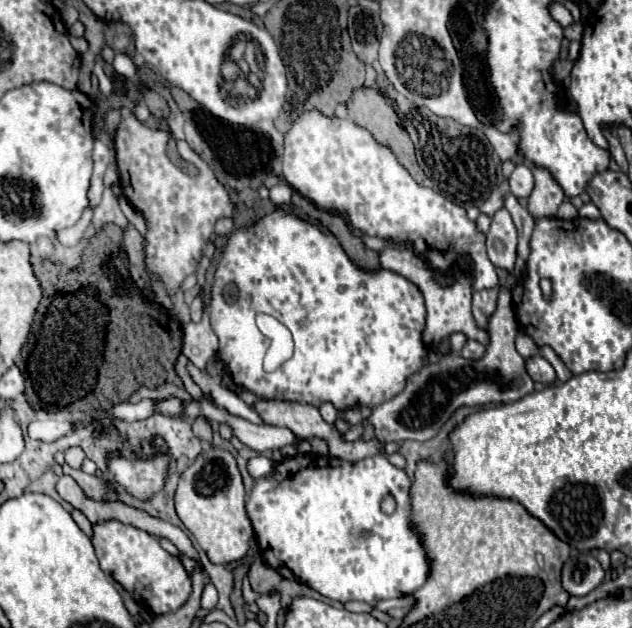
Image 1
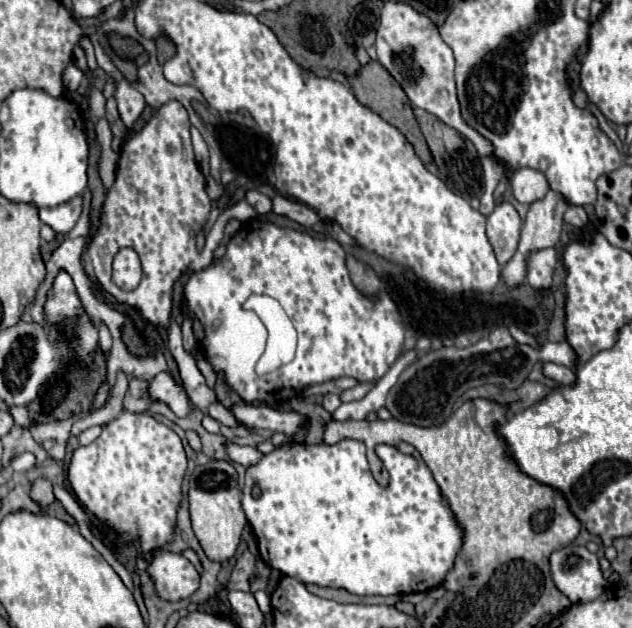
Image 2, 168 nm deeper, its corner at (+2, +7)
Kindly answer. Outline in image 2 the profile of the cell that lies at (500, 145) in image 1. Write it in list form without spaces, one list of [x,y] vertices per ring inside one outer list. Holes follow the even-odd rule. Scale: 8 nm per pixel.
[[[385,2],[381,10],[375,48],[377,48],[377,60],[403,86],[413,106],[435,114],[441,122],[459,130],[465,138],[469,138],[475,144],[481,156],[491,154],[493,148],[489,148],[489,142],[483,136],[477,136],[477,132],[473,132],[473,128],[469,128],[465,120],[461,120],[461,110],[457,104],[457,94],[453,84],[453,68],[455,68],[453,52],[441,40],[437,26],[427,16],[415,12],[411,6],[405,6],[401,2]]]

